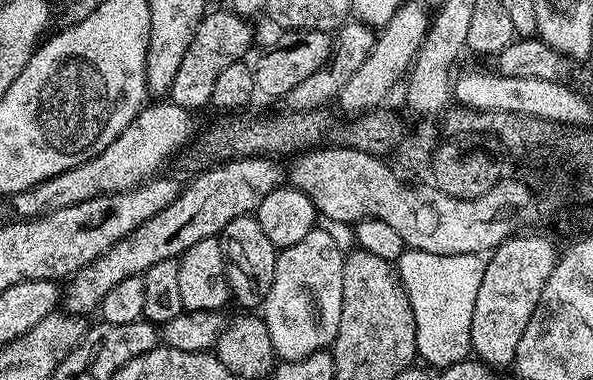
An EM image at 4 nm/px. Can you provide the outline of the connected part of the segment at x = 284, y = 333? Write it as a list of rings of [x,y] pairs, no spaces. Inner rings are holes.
[[[321,229],[310,231],[304,241],[279,250],[276,277],[272,277],[272,289],[268,289],[268,297],[260,308],[260,317],[268,325],[268,337],[272,337],[279,360],[297,361],[333,344],[342,312],[342,259],[344,253],[336,241]]]

